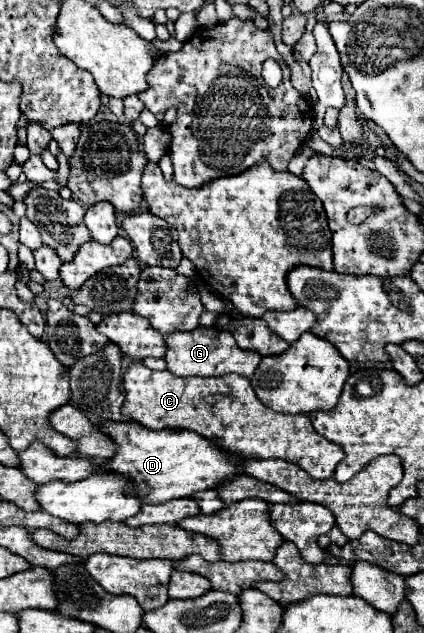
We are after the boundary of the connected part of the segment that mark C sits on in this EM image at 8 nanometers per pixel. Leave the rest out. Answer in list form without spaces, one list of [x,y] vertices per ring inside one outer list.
[[[132,362],[124,374],[122,414],[150,428],[192,430],[208,440],[224,440],[222,450],[244,460],[286,460],[306,470],[314,480],[332,478],[336,464],[344,458],[340,446],[324,440],[304,414],[278,414],[256,400],[250,380],[238,374],[220,378],[178,378],[172,372],[156,372],[142,362]]]

